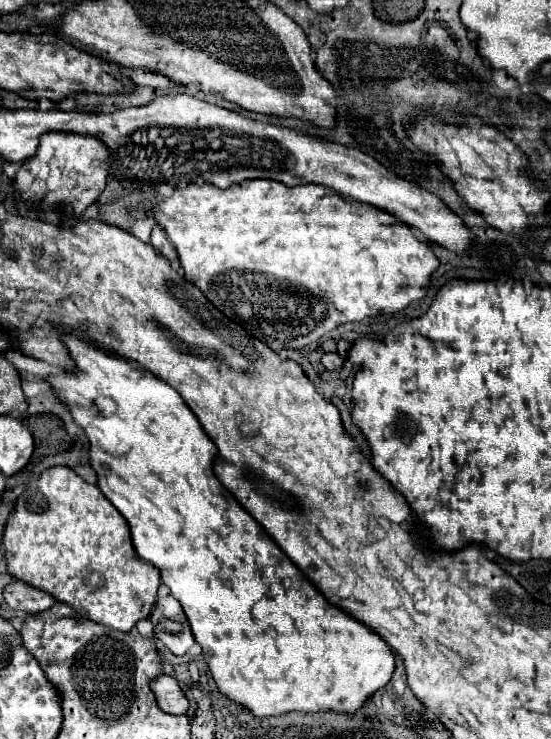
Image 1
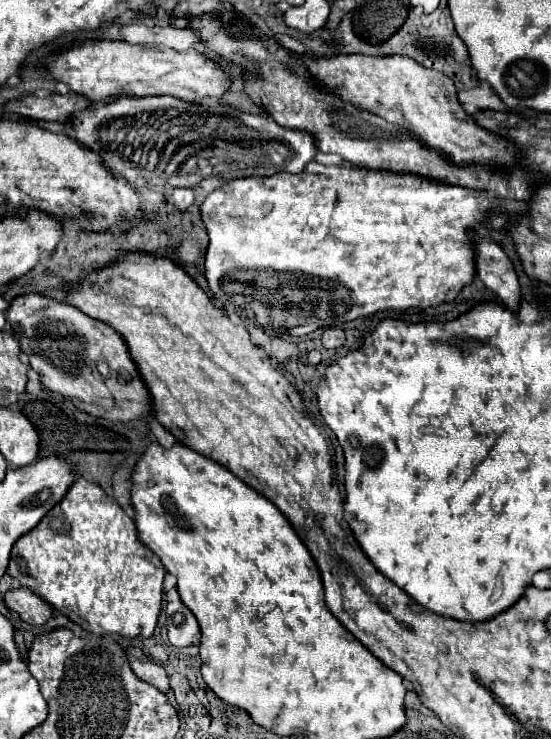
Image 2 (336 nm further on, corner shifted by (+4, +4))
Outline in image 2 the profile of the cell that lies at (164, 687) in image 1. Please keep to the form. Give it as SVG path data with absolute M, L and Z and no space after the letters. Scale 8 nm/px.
M139 647L127 649L127 659L129 659L129 665L131 665L133 673L139 679L143 679L145 683L151 683L153 687L157 687L161 693L167 693L169 691L169 677L165 673L165 669L161 665L157 665L155 661L141 659L141 657L147 657L147 655Z

